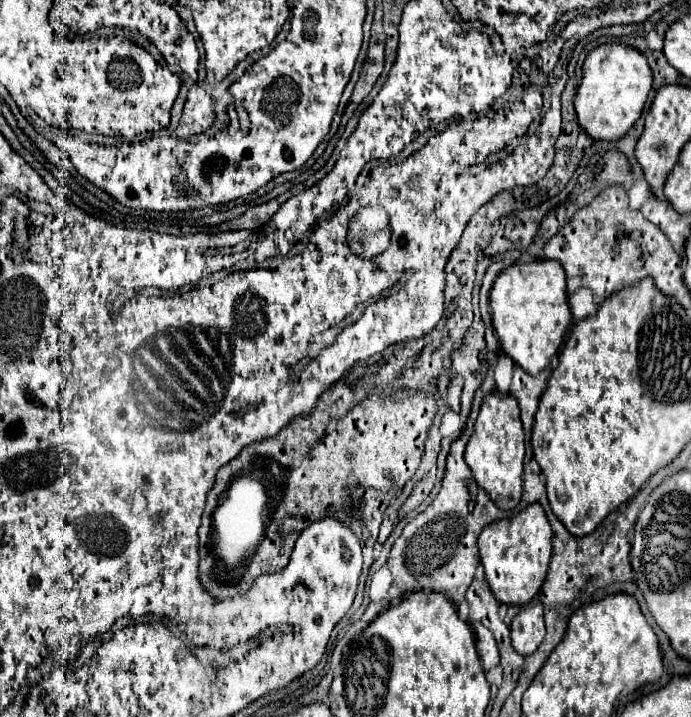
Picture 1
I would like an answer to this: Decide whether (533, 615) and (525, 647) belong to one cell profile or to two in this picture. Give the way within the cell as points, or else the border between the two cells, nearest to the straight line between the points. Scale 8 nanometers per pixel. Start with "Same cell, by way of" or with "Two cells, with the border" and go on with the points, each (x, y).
Same cell, by way of (528, 622), (528, 646)

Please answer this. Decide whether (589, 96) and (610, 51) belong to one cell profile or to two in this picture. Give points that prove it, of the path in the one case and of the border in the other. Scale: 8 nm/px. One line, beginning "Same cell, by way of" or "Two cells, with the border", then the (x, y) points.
Same cell, by way of (610, 77)

